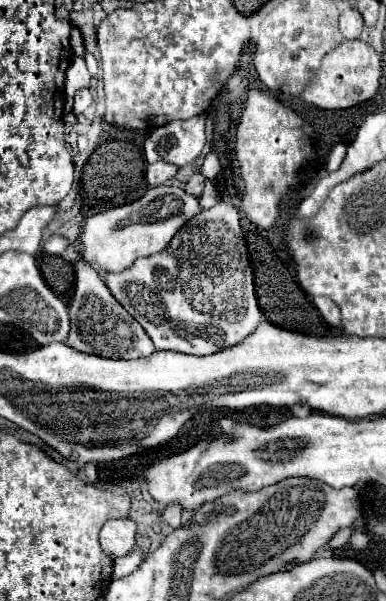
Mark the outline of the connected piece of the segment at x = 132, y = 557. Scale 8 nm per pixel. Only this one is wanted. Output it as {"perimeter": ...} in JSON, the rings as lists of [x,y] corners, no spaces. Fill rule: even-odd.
{"perimeter":[[[139,547],[139,549],[133,549],[129,551],[127,555],[115,559],[115,569],[113,569],[112,579],[124,577],[133,573],[137,569],[137,565],[141,565],[145,561],[145,551]]]}

